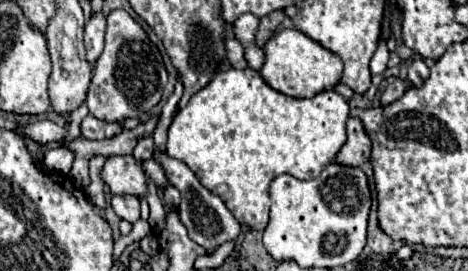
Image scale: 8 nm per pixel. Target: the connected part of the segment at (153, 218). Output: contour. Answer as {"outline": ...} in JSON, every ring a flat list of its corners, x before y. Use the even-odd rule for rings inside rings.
{"outline":[[148,178,148,194,146,194,146,200,148,200,148,206,150,206,150,226,154,232,160,232,164,228,164,216,166,216,166,210,158,198,158,190,156,190,156,184]]}

